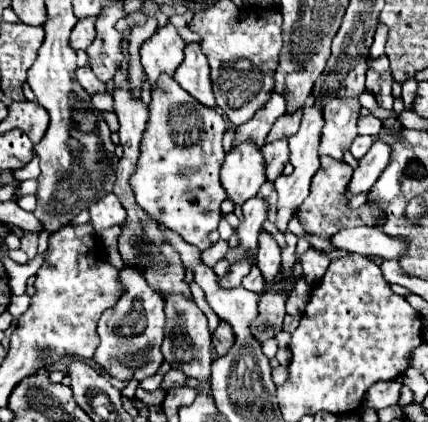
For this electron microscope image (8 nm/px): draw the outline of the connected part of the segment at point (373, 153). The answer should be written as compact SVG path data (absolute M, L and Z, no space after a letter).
M375 141L371 145L371 149L359 159L357 169L353 171L353 179L347 185L347 193L343 197L347 197L347 201L359 193L367 193L371 189L371 185L377 181L377 177L383 173L383 169L389 163L389 155L391 149L387 143Z

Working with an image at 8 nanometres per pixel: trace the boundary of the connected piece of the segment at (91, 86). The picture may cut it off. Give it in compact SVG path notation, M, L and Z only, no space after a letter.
M87 65L87 67L77 67L77 81L93 95L93 93L97 93L97 91L105 91L105 85L93 75L93 71L91 71L91 67Z

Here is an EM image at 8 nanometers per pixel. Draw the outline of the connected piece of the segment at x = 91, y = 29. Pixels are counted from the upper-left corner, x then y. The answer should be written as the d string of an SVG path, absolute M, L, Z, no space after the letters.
M83 17L83 21L77 21L71 33L71 45L73 49L87 49L95 39L95 21L97 17Z

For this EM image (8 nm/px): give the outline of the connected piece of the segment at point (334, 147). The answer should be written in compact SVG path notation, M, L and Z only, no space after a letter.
M333 99L323 107L323 133L321 133L321 155L331 155L335 159L343 157L343 149L351 145L357 137L357 117L359 101L353 99Z

